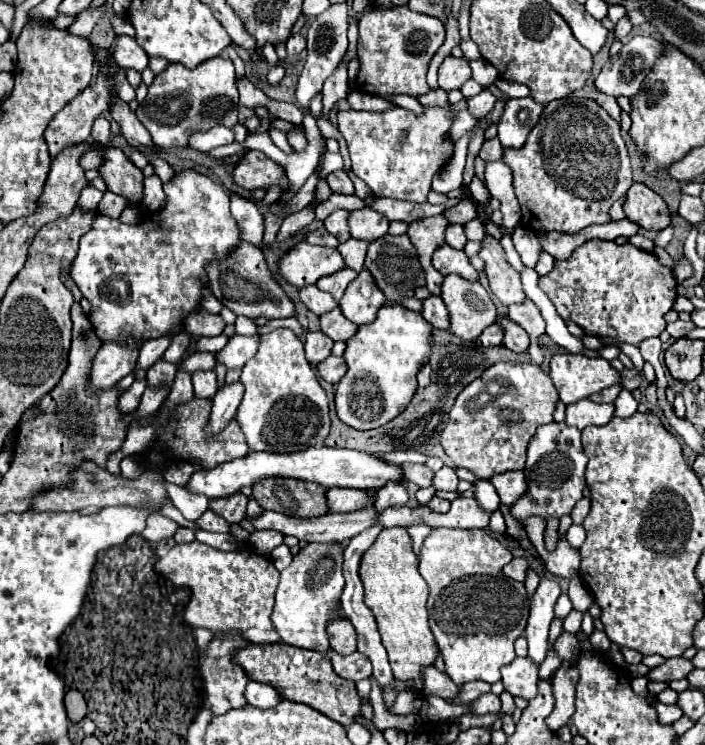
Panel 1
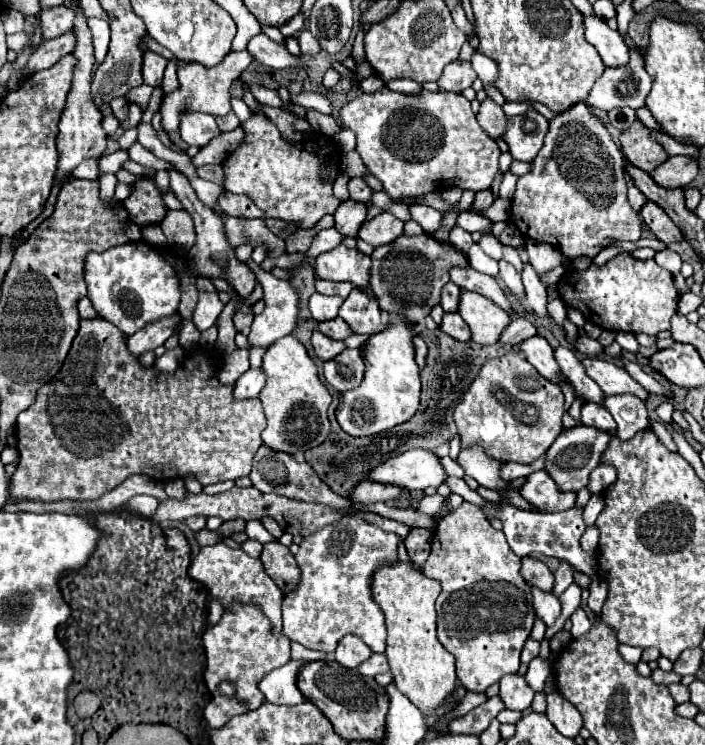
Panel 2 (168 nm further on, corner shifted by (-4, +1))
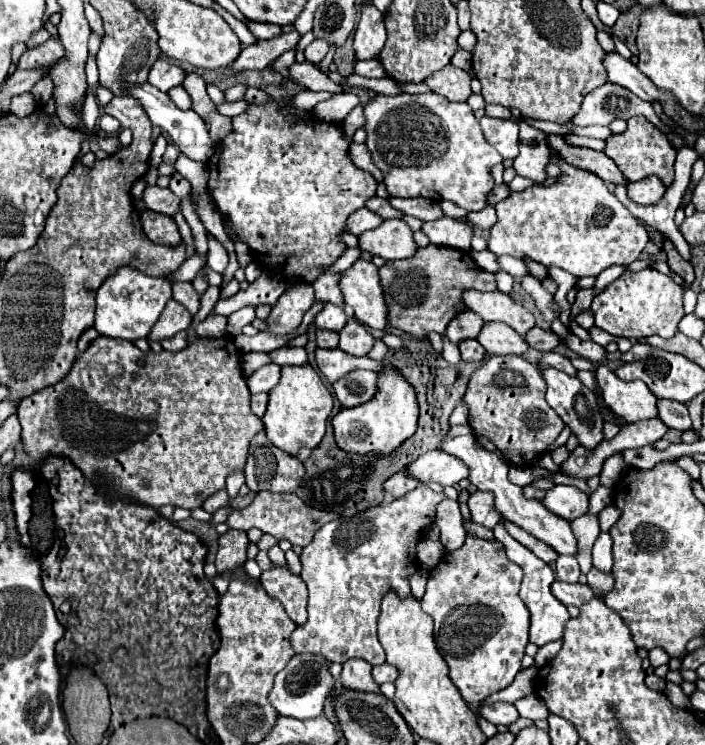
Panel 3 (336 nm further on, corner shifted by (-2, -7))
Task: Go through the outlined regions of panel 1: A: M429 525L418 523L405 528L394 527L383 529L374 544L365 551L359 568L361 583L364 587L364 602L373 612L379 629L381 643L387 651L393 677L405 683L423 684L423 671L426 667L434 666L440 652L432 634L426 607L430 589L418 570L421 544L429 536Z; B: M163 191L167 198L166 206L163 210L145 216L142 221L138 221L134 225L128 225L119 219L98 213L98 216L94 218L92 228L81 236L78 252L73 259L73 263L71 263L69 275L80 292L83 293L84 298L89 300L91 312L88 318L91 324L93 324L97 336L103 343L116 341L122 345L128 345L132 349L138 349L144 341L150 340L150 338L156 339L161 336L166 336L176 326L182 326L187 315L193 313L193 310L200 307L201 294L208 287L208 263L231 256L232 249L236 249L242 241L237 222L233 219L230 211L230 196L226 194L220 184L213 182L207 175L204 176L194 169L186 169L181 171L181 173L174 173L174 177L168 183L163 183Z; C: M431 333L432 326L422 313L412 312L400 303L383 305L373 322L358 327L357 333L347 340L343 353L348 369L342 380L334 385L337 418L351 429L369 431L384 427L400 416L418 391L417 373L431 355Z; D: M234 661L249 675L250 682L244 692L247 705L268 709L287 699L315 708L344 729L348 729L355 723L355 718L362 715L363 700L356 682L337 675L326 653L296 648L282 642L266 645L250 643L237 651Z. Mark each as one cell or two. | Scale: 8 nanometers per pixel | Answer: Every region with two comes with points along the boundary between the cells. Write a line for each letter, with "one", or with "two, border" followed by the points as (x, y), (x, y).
A: two, border (406, 528), (412, 550), (418, 556)
B: one
C: one
D: two, border (250, 680), (255, 679), (268, 683), (283, 698)

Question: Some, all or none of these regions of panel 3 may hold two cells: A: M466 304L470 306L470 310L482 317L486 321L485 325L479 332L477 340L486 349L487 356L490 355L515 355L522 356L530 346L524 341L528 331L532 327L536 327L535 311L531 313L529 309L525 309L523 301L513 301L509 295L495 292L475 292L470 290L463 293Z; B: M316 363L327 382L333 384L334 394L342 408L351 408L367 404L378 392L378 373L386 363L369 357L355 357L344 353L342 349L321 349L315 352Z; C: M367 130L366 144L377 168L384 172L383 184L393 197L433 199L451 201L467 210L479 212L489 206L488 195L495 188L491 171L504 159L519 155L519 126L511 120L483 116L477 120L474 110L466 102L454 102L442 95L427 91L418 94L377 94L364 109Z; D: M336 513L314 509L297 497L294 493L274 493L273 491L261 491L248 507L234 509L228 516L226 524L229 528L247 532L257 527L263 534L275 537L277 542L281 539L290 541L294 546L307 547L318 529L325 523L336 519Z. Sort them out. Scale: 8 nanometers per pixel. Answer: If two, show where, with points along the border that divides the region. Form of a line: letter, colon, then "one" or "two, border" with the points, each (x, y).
A: two, border (486, 322), (499, 321), (508, 324), (523, 338)
B: two, border (377, 374), (373, 370), (357, 368), (341, 376), (333, 384)
C: two, border (480, 120), (479, 123), (483, 135), (503, 159)
D: one

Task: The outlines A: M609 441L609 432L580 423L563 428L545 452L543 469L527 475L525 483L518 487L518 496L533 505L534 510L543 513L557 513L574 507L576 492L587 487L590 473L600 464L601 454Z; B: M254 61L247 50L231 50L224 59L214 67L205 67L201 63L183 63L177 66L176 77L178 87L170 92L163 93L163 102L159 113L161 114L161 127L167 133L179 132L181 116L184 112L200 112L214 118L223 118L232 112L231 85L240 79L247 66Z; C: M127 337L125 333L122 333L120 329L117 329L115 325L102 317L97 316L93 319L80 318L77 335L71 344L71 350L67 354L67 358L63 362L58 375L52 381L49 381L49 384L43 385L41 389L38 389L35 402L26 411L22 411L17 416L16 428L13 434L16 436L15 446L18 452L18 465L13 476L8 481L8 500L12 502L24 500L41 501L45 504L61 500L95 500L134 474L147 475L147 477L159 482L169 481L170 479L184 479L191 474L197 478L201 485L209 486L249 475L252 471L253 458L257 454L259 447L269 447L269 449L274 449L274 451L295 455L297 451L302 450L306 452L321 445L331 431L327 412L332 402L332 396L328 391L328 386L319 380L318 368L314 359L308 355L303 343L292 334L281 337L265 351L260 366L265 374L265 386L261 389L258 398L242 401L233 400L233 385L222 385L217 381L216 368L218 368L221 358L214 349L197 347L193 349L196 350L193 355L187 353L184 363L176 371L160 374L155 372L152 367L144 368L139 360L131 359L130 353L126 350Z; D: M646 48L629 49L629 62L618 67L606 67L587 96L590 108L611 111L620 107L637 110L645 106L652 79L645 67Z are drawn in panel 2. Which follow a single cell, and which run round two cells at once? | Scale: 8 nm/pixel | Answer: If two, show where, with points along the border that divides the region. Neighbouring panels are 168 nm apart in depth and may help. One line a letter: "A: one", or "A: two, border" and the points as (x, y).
A: two, border (543, 468), (559, 489), (575, 492)
B: one
C: two, border (258, 398), (265, 417), (265, 425), (260, 433), (262, 445)
D: one

